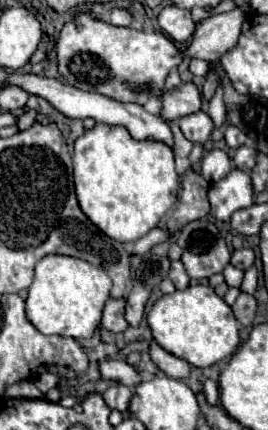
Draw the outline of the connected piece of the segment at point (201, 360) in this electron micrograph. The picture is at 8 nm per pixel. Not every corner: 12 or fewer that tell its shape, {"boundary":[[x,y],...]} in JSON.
{"boundary":[[210,285],[162,295],[146,319],[164,351],[194,367],[240,343]]}

